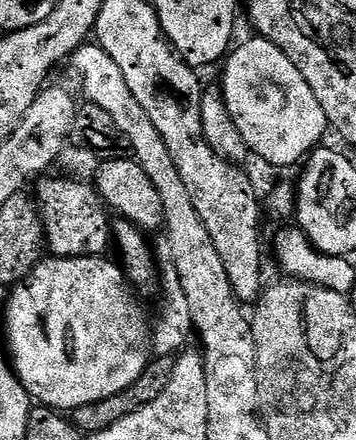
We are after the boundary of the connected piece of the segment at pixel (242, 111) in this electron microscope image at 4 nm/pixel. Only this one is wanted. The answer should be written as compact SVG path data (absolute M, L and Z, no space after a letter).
M253 37L243 46L235 45L225 59L221 96L236 131L255 159L263 158L270 166L297 167L321 143L318 141L326 130L328 134L324 108L320 108L320 100L308 88L308 80L300 76L296 64L267 38Z

